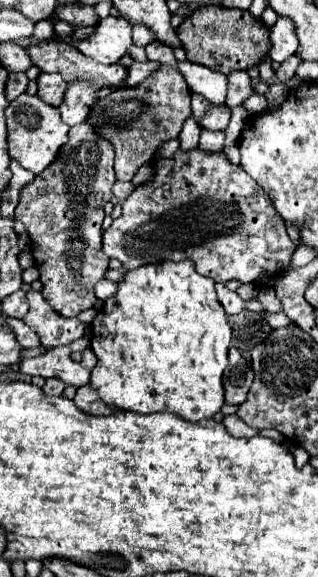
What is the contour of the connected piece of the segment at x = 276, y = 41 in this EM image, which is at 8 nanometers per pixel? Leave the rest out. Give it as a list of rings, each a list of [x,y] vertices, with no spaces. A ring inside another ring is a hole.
[[[279,17],[271,29],[271,49],[269,49],[271,61],[283,63],[285,59],[289,59],[295,53],[297,47],[299,47],[299,41],[295,37],[293,23],[285,17]]]

